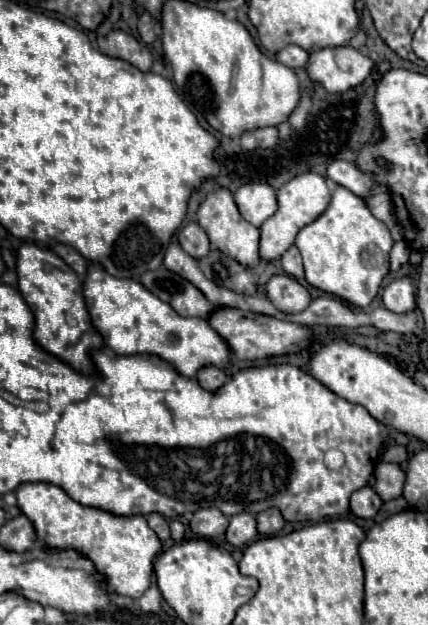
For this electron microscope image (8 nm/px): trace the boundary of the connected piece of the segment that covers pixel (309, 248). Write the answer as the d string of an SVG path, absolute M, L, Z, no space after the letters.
M337 186L327 210L297 234L295 246L303 256L305 280L311 286L365 308L375 298L389 270L393 242L389 228L369 212L363 200L351 190Z

